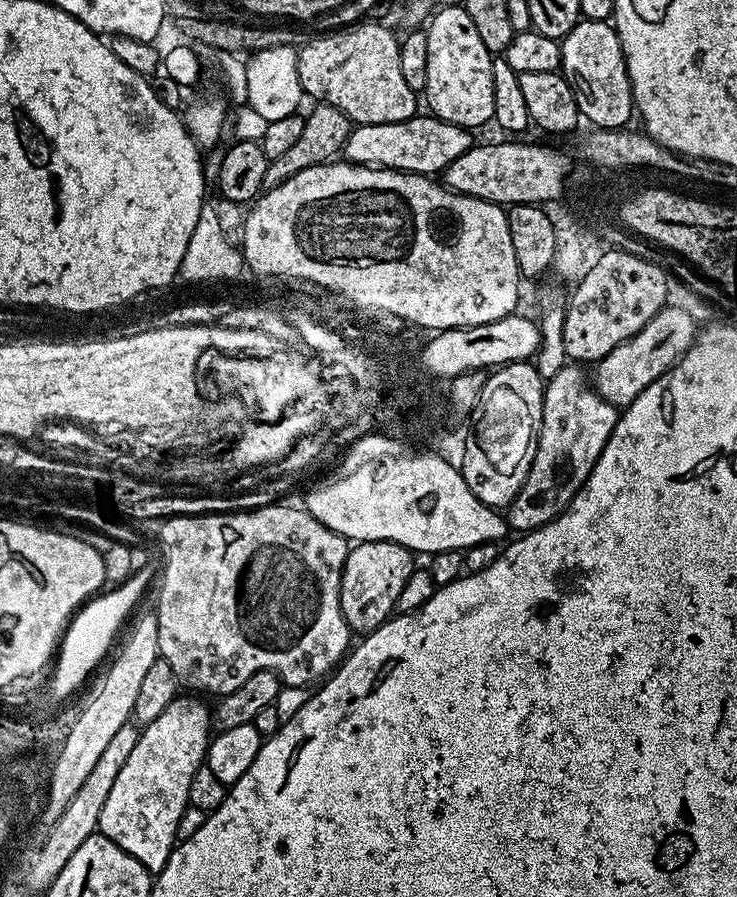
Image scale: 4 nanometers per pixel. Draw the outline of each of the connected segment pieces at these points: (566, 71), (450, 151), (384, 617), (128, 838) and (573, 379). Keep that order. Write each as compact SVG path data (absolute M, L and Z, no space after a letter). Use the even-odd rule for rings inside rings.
M581 18L560 41L560 72L576 99L581 117L597 129L623 129L634 116L632 83L615 27L606 20Z
M417 114L402 122L353 127L344 143L343 155L353 164L396 168L399 172L440 174L454 162L454 158L462 158L462 154L474 146L472 136L473 133L462 126L439 120L431 114Z
M362 540L348 550L340 578L340 605L349 629L367 634L381 628L396 612L398 594L414 570L413 553L389 540Z
M183 696L172 700L154 722L143 725L138 746L134 746L126 766L114 778L114 787L100 815L99 835L138 858L153 874L163 870L178 843L178 822L189 807L190 778L194 778L208 755L212 728L209 705L200 701L203 699Z
M568 362L552 380L547 381L536 453L526 474L526 482L522 482L522 490L518 490L506 509L509 529L517 533L540 528L568 507L586 482L590 470L594 470L594 462L598 462L616 425L617 408L590 387L586 372L584 376L580 368L583 367Z

